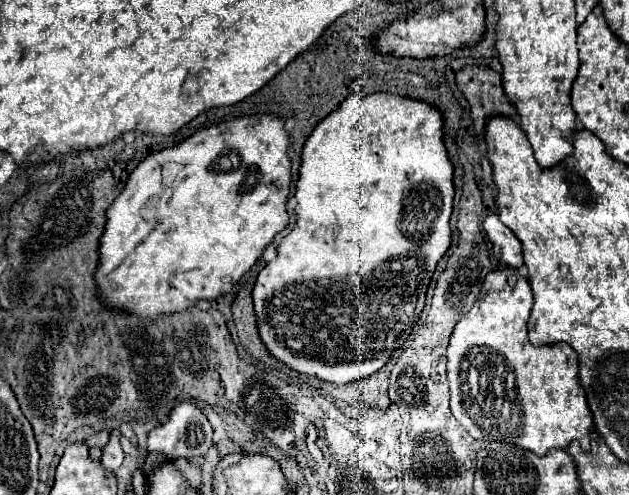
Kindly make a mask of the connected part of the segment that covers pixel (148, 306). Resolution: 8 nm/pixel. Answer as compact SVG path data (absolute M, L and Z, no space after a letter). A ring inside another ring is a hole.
M267 113L267 115L247 115L247 117L239 117L239 119L229 119L229 121L213 125L209 129L201 129L201 131L193 133L189 139L185 139L183 143L169 147L169 149L163 149L159 153L151 153L149 157L145 157L139 163L139 167L129 175L125 189L121 191L121 195L115 199L115 203L107 211L107 225L105 225L105 233L101 237L101 247L99 247L101 259L99 259L99 267L95 273L95 281L99 287L101 301L109 307L125 309L129 313L141 315L143 319L155 319L155 317L165 315L165 313L185 311L187 307L195 305L199 299L211 301L219 295L231 291L231 287L255 265L255 261L261 257L263 249L273 241L273 237L279 231L283 231L289 223L287 195L291 189L293 175L291 175L291 159L287 155L287 149L289 149L289 131L285 129L285 117ZM151 197L157 197L157 219L145 221L141 217L141 209Z

